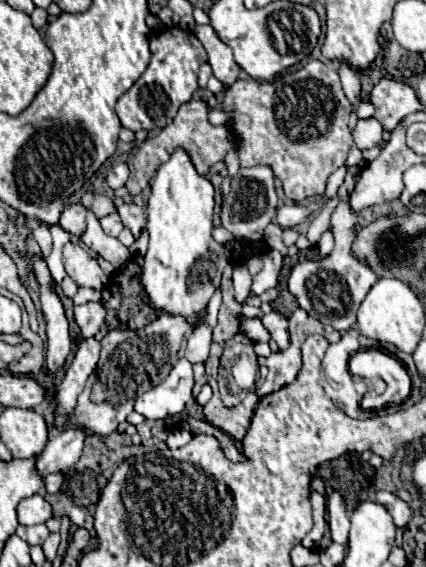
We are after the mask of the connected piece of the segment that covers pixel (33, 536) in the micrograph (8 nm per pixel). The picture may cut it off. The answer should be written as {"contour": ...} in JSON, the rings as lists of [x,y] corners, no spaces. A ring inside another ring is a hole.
{"contour":[[[20,525],[16,529],[16,535],[20,539],[24,539],[28,545],[42,545],[44,539],[50,535],[50,531],[46,529],[46,525],[32,525],[32,527],[24,527]]]}

